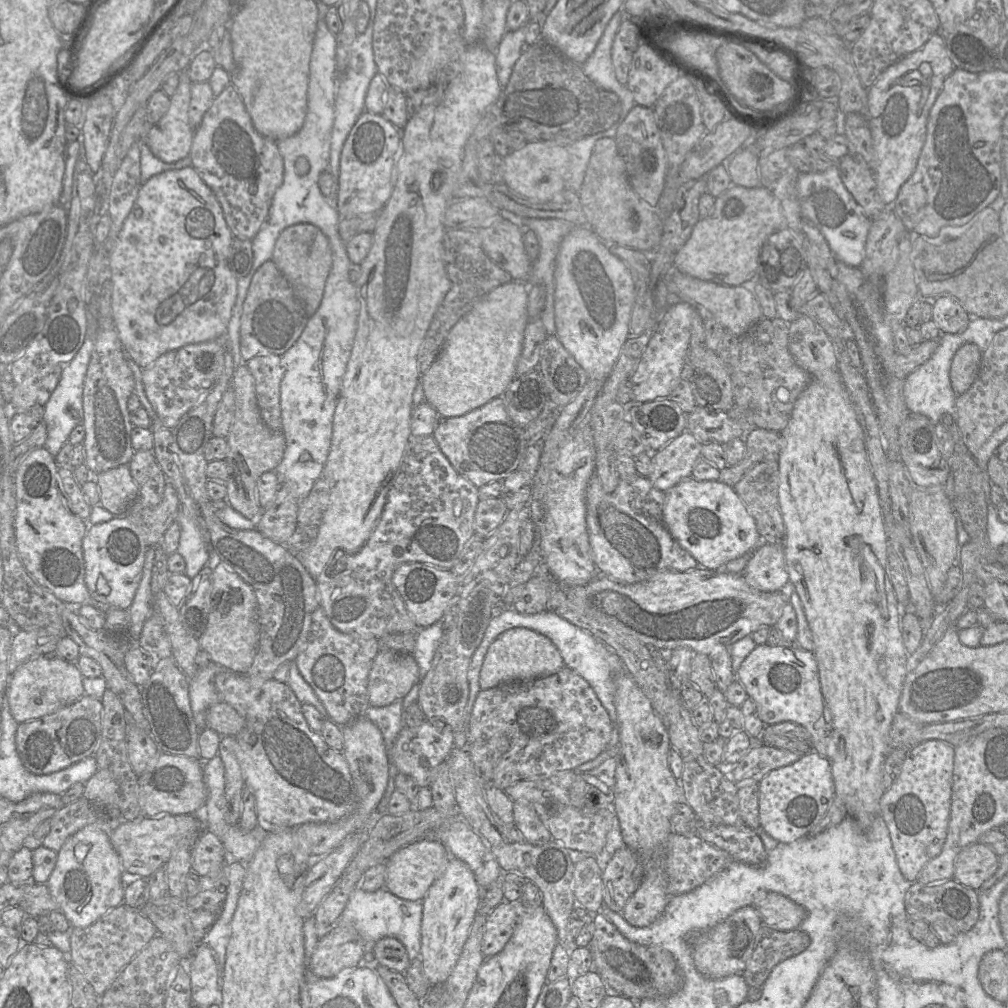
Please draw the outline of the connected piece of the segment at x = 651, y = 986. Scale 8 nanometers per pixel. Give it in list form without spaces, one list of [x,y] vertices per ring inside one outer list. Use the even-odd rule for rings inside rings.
[[[601,912],[593,915],[593,935],[588,948],[593,969],[604,982],[607,996],[620,995],[632,1001],[663,999],[682,987],[681,971],[667,950],[661,946],[643,946],[628,940]]]

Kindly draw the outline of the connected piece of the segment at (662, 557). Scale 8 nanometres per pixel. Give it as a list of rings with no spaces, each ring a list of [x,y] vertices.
[[[595,474],[591,477],[586,489],[586,524],[598,574],[619,583],[633,584],[660,572],[686,572],[700,567],[670,534],[663,518],[664,502],[665,492],[655,488],[647,477],[620,479],[612,493],[603,490]]]

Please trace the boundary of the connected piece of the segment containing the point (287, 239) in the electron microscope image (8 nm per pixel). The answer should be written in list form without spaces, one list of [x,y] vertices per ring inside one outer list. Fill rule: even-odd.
[[[297,223],[289,226],[280,233],[275,243],[272,261],[289,281],[306,314],[309,318],[313,316],[320,306],[332,267],[332,251],[328,238],[313,224]]]

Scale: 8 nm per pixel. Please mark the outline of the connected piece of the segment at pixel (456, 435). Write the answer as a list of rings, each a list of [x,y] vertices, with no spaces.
[[[501,397],[462,416],[440,417],[432,436],[456,471],[477,488],[504,480],[518,469],[528,446],[525,428],[511,420]]]

